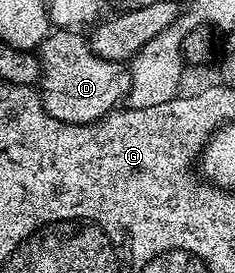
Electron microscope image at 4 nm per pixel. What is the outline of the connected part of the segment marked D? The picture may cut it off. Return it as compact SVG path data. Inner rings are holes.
M74 29L55 30L36 52L42 63L42 108L61 123L95 123L119 106L130 94L130 72L116 61L104 61L90 47L85 34Z

